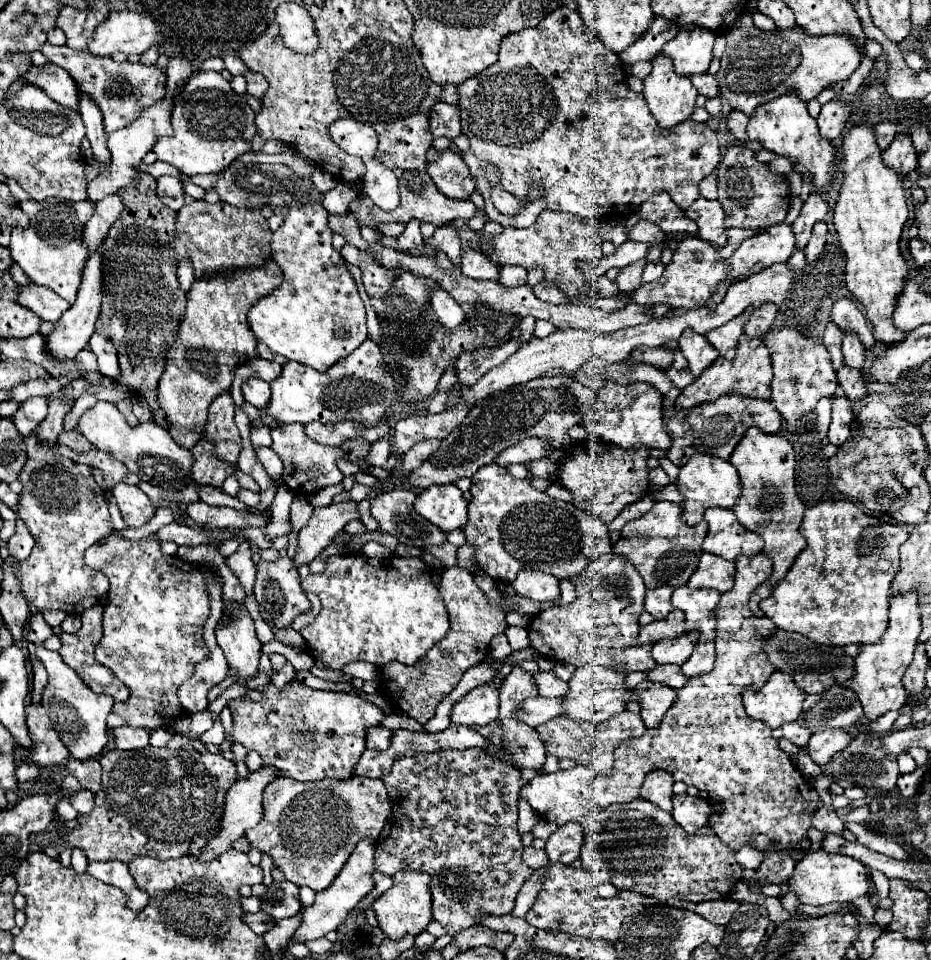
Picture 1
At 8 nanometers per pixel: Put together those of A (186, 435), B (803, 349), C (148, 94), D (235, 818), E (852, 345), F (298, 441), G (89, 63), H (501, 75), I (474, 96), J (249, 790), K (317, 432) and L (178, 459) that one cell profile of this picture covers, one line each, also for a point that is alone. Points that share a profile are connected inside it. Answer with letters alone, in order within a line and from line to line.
A
B
C G
D J
E
F
H I
K
L

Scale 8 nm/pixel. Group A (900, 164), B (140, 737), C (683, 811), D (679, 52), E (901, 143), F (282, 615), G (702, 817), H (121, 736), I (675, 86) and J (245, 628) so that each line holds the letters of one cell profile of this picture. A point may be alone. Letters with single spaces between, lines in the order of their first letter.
A E
B H
C G
D
F
I
J

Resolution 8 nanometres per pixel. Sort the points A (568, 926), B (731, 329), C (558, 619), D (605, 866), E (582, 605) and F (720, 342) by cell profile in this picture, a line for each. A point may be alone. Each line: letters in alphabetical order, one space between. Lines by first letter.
A
B F
C E
D

